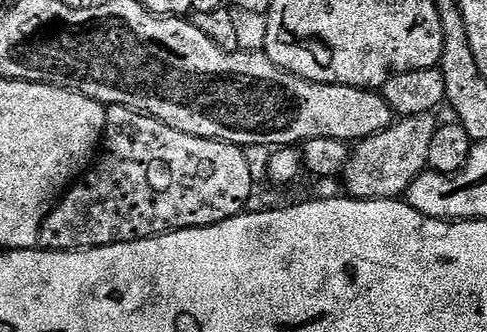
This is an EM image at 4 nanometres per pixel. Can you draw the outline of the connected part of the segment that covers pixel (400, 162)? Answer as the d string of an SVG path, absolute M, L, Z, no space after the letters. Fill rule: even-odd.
M434 114L408 115L392 123L389 130L368 139L358 140L341 176L346 194L352 199L399 199L406 196L409 185L413 185L413 181L421 172L428 170L429 141L433 141L433 133L437 126L435 118Z

